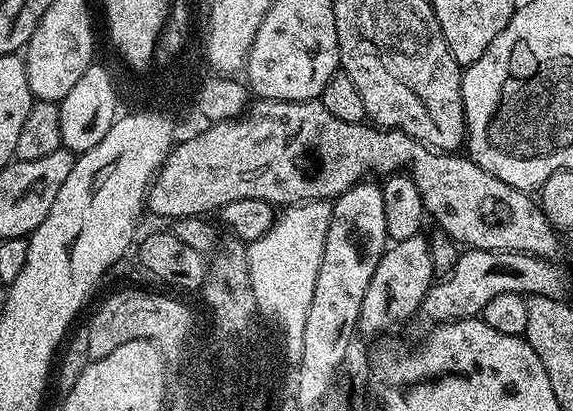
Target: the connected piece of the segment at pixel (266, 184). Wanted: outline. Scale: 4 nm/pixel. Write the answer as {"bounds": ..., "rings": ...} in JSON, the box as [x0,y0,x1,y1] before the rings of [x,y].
{"bounds":[146,99,557,256],"rings":[[[319,99],[280,102],[278,107],[279,115],[259,115],[256,119],[221,119],[212,122],[208,131],[184,143],[176,142],[149,188],[146,210],[174,221],[189,215],[203,217],[208,214],[206,211],[214,207],[216,210],[229,201],[242,199],[256,199],[272,205],[296,205],[310,200],[331,201],[355,184],[374,176],[371,175],[374,171],[379,177],[406,172],[421,193],[424,212],[430,218],[432,215],[439,222],[438,226],[456,244],[490,251],[528,251],[531,255],[546,256],[547,246],[557,238],[557,232],[548,223],[542,207],[528,192],[505,185],[505,181],[493,177],[493,173],[485,173],[485,169],[481,169],[469,157],[436,151],[398,129],[376,129],[363,123],[346,123],[333,117],[333,113],[329,113]]]}

